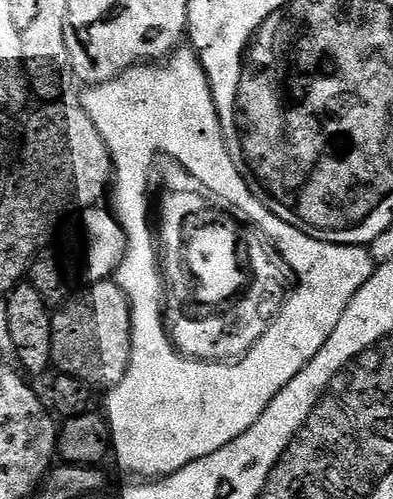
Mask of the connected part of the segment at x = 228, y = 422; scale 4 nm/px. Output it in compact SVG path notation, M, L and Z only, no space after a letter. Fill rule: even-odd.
M180 48L158 64L134 66L113 80L100 86L86 87L82 92L82 108L89 112L89 120L97 124L97 132L101 132L101 140L105 140L111 153L117 186L119 182L113 213L127 237L127 255L115 271L113 281L123 289L131 306L131 359L125 380L105 394L105 417L111 428L113 458L119 461L121 469L131 474L143 474L139 476L158 480L225 448L259 419L261 412L265 412L267 405L286 388L289 380L298 376L313 356L321 352L325 340L333 336L333 328L337 328L337 320L341 320L345 308L349 308L349 300L353 300L355 293L371 279L371 252L361 246L338 246L313 240L313 236L305 236L305 232L293 228L293 224L285 224L285 220L269 212L267 205L251 191L241 172L237 172L237 164L233 164L229 156L219 113L211 95L211 84L194 49ZM155 150L171 150L183 167L194 178L201 180L204 191L212 190L216 199L222 200L228 207L236 206L259 229L262 237L272 246L283 249L283 254L295 262L299 278L303 278L303 286L299 294L295 294L295 302L287 306L287 314L283 314L275 330L271 330L271 334L255 346L255 354L251 354L243 366L235 366L235 370L230 370L226 362L197 362L190 356L182 358L175 351L176 343L161 322L158 311L161 280L157 280L157 270L161 266L158 261L147 262L156 254L157 248L143 223L143 218L147 218L147 198L143 198L143 190L147 190L147 162L151 162L151 154L155 154Z

